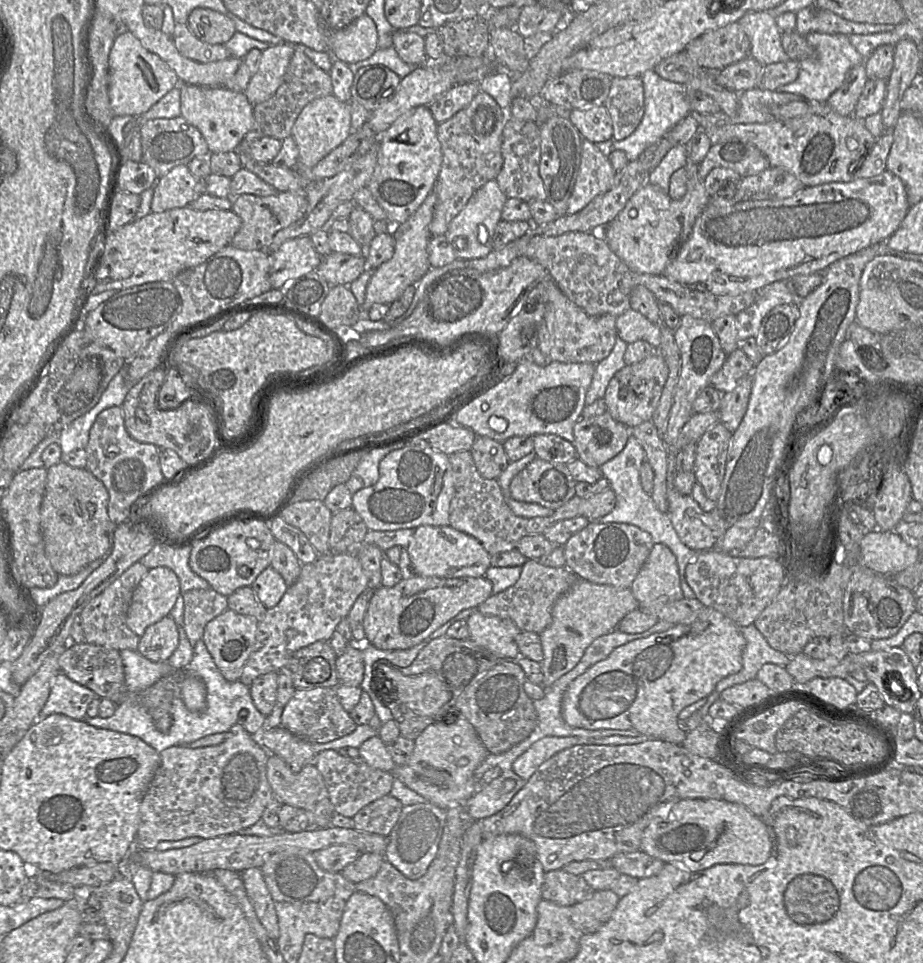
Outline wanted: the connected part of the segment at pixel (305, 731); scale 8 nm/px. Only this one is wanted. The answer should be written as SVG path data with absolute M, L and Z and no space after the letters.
M335 688L296 689L281 715L281 726L310 743L327 743L352 733L358 725L342 707Z

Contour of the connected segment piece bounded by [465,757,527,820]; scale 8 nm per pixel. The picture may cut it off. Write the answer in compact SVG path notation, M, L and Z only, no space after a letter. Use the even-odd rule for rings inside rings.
M504 759L502 762L492 766L501 768L501 774L489 782L484 788L466 801L465 809L471 819L478 820L486 818L502 810L526 784L526 780L518 776L512 770L514 759ZM507 779L515 781L515 787L505 794L500 793L500 788Z

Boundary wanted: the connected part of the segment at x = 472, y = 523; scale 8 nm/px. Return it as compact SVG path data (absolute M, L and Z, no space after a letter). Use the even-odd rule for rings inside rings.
M470 451L449 455L449 461L453 470L454 485L449 526L477 539L491 556L516 550L517 544L523 537L542 534L556 522L581 516L579 507L584 499L575 496L548 517L519 517L507 505L498 481L485 479L480 475Z

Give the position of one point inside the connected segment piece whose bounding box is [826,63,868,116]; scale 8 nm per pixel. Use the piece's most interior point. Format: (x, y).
(843, 100)

